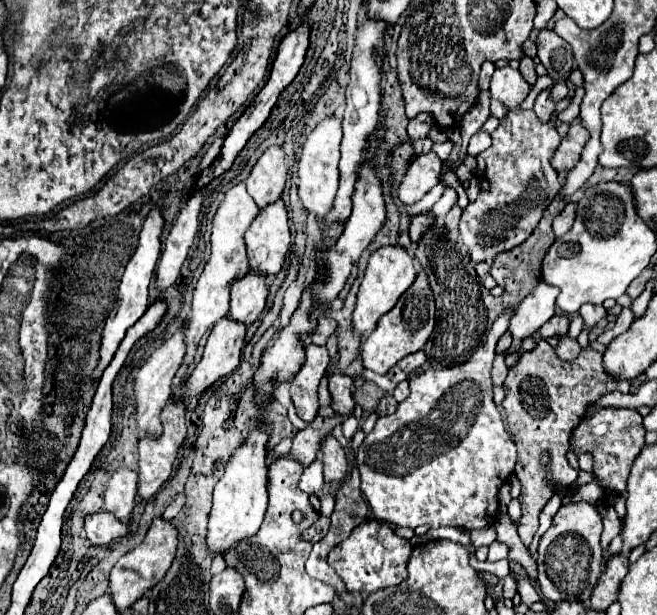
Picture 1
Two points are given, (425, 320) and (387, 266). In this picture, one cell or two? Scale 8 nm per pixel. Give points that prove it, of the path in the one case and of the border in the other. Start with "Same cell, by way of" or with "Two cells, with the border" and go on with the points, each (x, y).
Two cells, with the border (363, 337), (371, 334), (376, 329), (379, 319), (395, 308), (399, 297), (415, 281), (417, 267)

